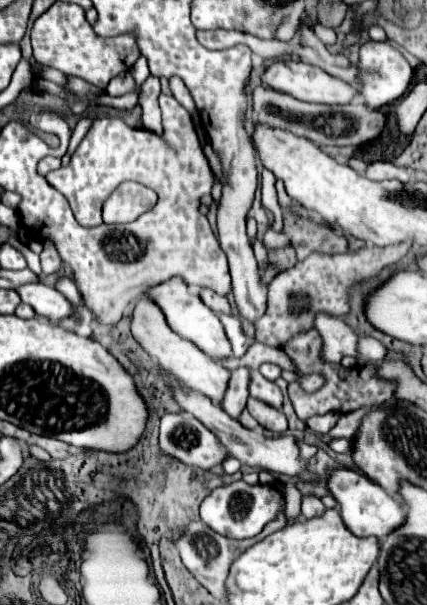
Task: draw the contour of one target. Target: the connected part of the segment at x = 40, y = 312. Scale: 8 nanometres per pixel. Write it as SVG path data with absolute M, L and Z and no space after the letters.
M26 283L16 289L22 303L28 303L38 317L48 319L52 323L58 323L60 319L68 317L72 313L72 307L68 299L58 293L54 287L48 287L44 283Z

